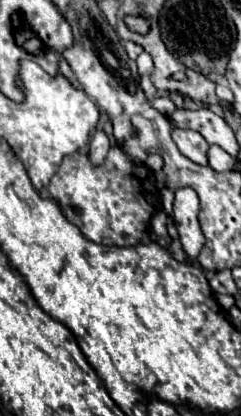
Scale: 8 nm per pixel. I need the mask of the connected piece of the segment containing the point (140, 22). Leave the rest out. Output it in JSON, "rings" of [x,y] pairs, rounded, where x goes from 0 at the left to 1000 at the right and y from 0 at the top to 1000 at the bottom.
{"rings":[[[519,38],[519,58],[577,82],[610,82],[627,72],[627,48],[610,48],[610,38]]]}

